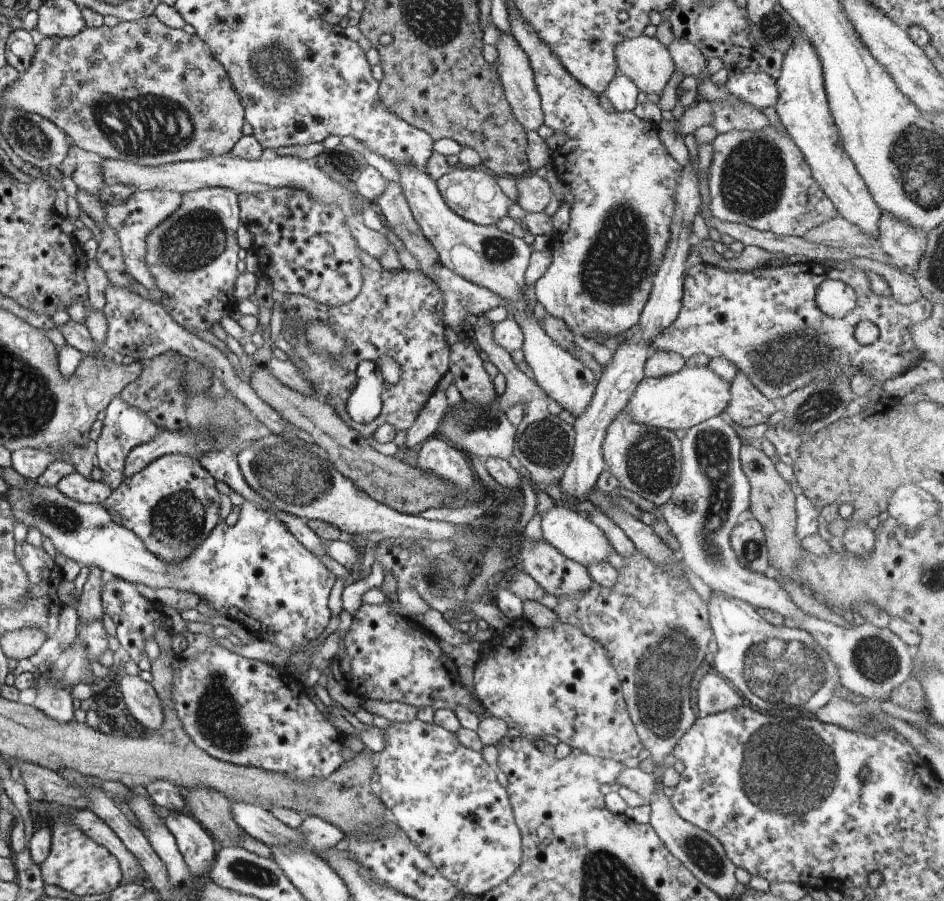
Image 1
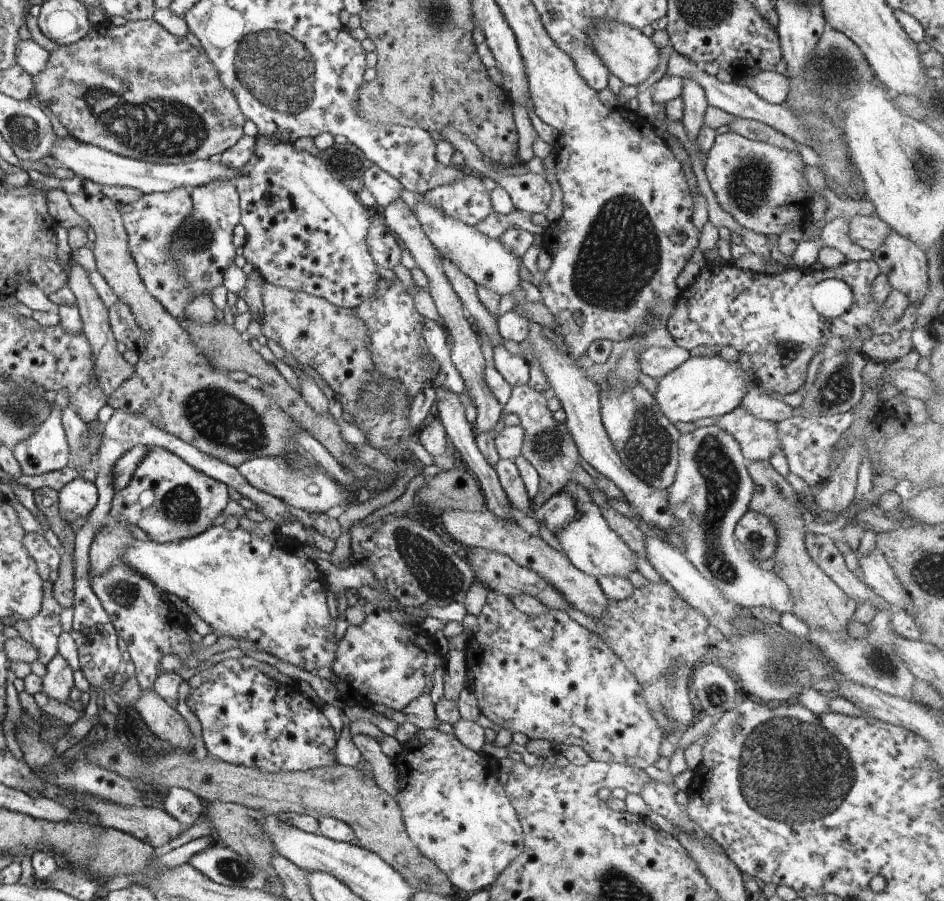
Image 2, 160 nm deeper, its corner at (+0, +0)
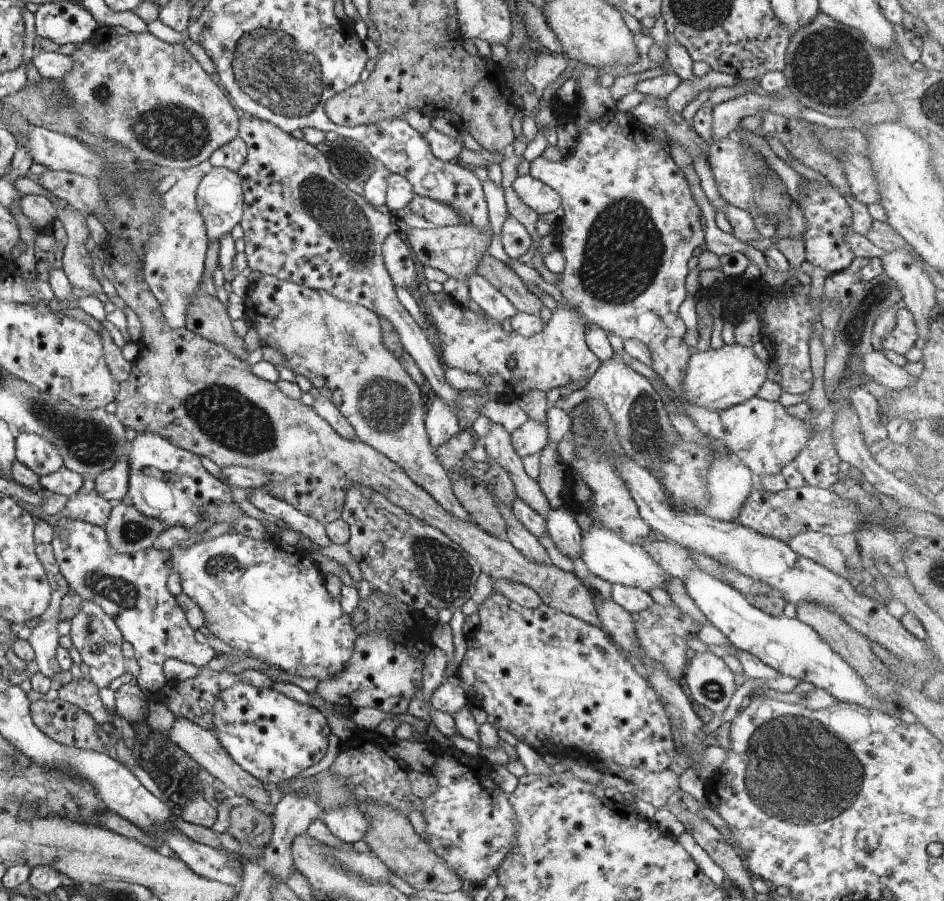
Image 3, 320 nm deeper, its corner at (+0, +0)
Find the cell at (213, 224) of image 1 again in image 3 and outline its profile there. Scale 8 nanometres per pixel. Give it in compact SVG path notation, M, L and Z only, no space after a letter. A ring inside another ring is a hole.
M214 167L212 172L206 174L196 190L196 204L200 216L204 220L208 246L215 240L222 240L227 234L239 225L243 218L243 201L240 176L232 170Z

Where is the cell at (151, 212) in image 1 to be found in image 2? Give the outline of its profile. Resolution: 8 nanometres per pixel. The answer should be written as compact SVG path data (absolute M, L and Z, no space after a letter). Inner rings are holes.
M178 188L171 192L143 195L133 204L119 206L120 216L128 234L128 248L147 292L177 320L186 319L184 308L193 302L190 284L182 278L180 266L170 256L170 242L178 226L190 216L192 200L189 189Z

